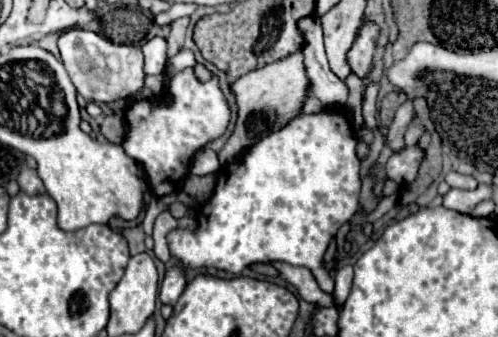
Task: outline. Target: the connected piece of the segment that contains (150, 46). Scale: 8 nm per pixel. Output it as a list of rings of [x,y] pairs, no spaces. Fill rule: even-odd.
[[[151,38],[143,44],[143,56],[145,56],[145,74],[159,74],[165,72],[167,64],[167,40],[165,38]]]

